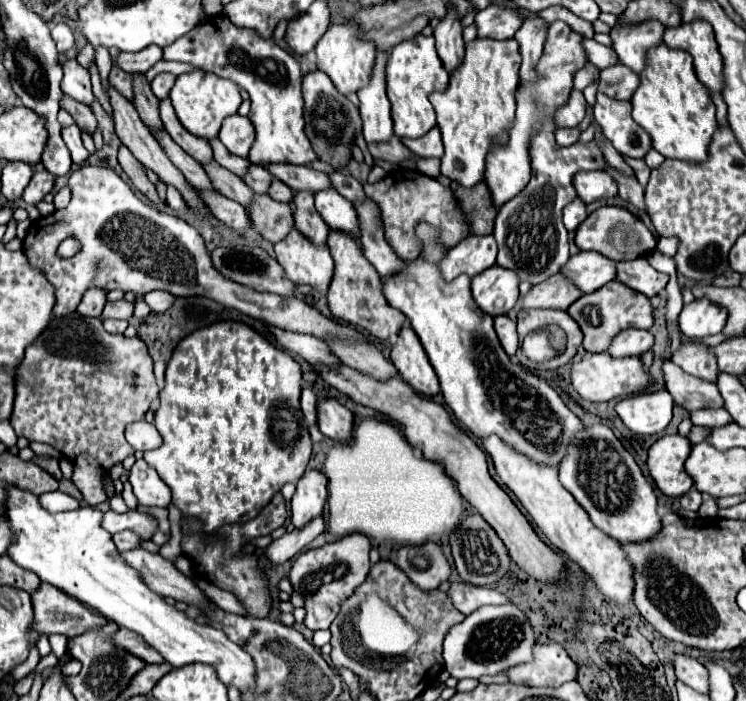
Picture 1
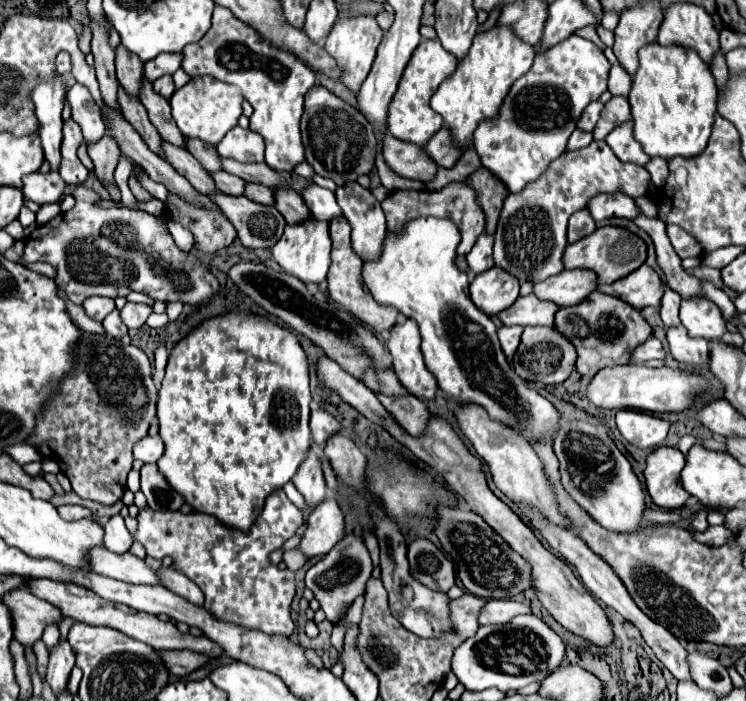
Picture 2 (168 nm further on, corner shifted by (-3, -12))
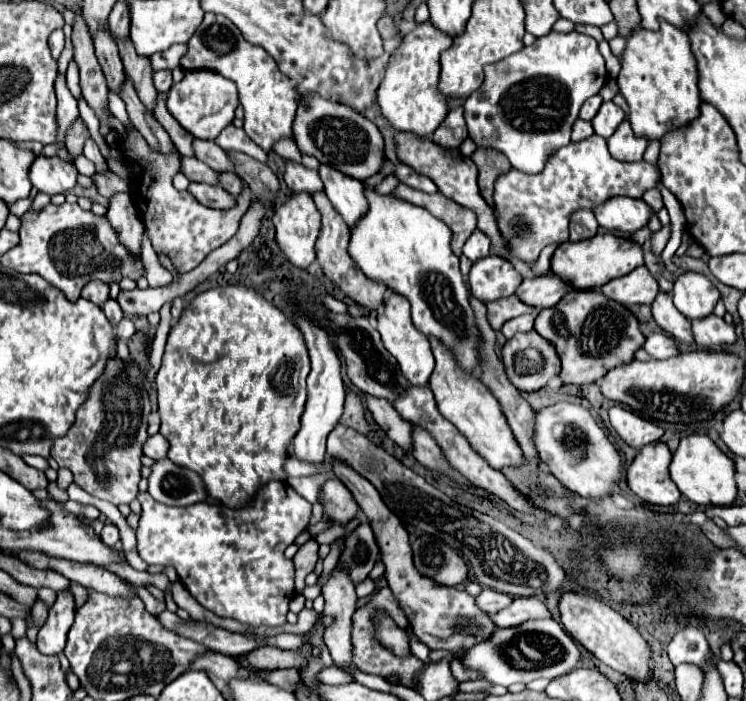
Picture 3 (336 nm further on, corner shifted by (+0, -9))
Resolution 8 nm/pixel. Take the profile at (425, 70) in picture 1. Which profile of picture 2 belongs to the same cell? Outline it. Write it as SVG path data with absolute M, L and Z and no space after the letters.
M438 38L422 40L418 44L418 48L414 50L414 54L402 74L398 90L388 106L386 124L388 124L388 132L392 136L396 136L398 140L406 140L406 142L424 146L442 128L442 116L430 108L430 98L438 90L444 76L448 78L456 70L456 64L458 64L456 56L446 52Z

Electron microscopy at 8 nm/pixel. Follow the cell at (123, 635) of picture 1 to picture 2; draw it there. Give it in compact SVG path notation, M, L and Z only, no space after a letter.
M164 650L158 654L166 662L170 674L174 674L178 678L192 674L194 670L198 670L200 666L204 666L208 662L208 656L192 652L192 650Z

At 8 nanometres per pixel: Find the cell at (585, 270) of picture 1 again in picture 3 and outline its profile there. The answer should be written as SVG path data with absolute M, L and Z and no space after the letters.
M549 273L533 279L523 279L515 295L521 297L521 301L527 301L527 305L545 309L557 305L565 293L567 293L567 283L559 275Z

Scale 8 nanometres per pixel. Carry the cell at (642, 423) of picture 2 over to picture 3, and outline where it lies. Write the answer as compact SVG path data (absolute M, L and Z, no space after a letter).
M619 405L609 409L609 419L611 419L611 425L617 431L617 435L627 445L631 445L635 449L641 449L643 445L655 443L663 435L663 429L655 422L647 421L633 411L627 411Z

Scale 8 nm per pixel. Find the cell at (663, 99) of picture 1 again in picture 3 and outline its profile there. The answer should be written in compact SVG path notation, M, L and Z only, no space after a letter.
M661 23L659 31L633 31L621 57L617 85L629 105L629 123L635 135L661 141L667 133L693 123L701 113L697 81L697 61L685 31L669 23Z

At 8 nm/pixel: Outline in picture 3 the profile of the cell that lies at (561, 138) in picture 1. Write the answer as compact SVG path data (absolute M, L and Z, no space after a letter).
M577 119L577 121L575 121L575 125L573 125L571 141L583 141L583 139L591 137L593 133L595 133L595 131L593 131L593 127L591 127L591 123L589 123L589 121L581 121L581 119Z

